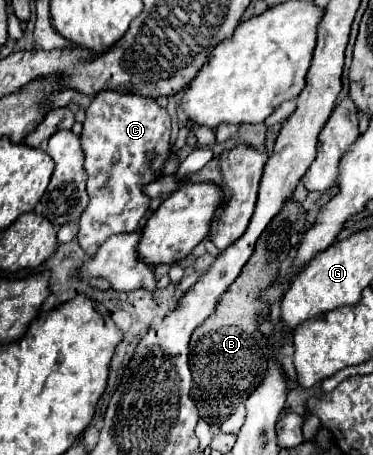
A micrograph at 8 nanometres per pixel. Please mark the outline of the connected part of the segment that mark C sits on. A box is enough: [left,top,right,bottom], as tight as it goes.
[78,91,170,257]

